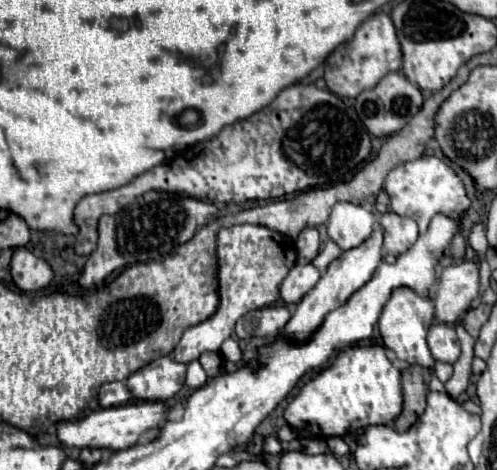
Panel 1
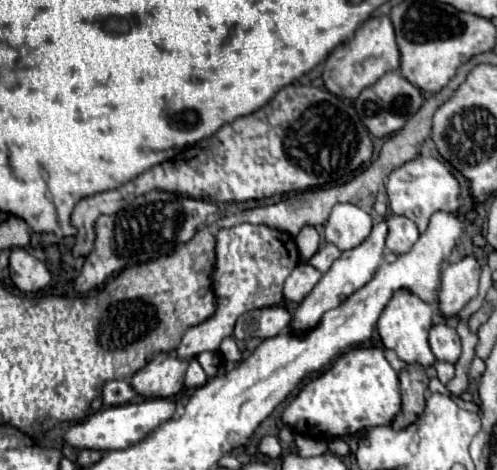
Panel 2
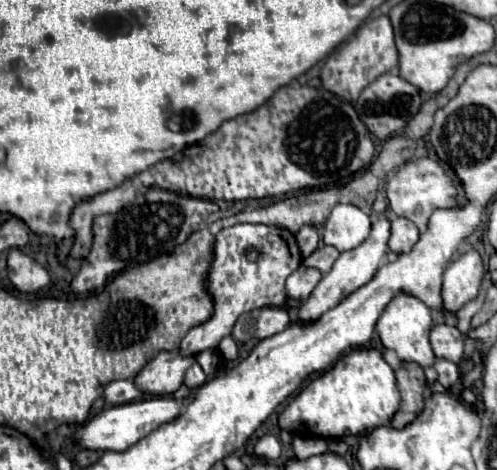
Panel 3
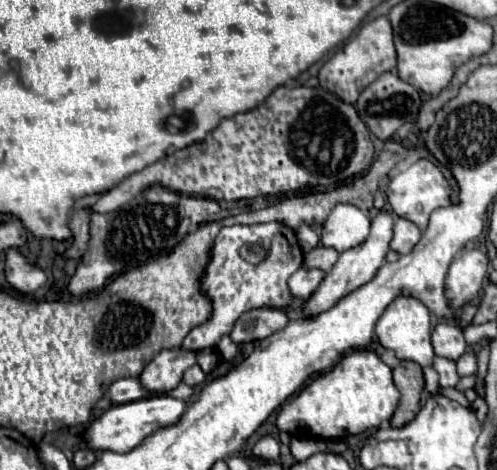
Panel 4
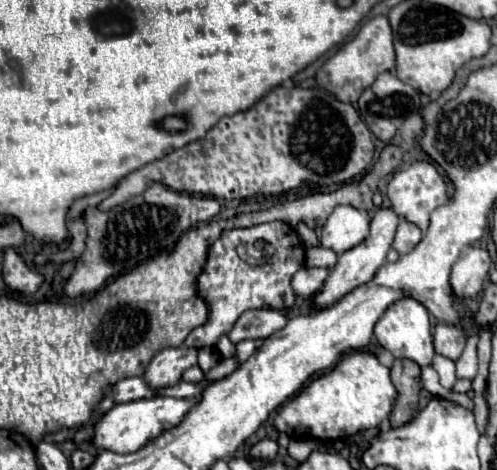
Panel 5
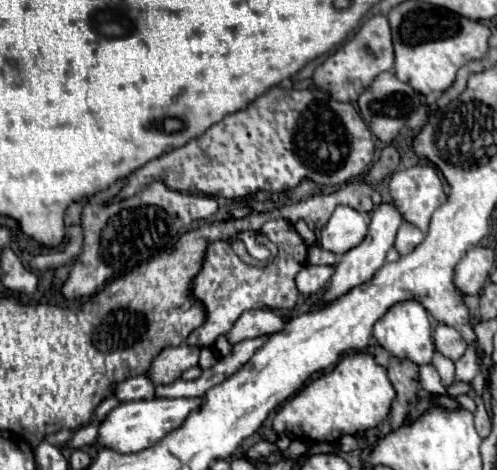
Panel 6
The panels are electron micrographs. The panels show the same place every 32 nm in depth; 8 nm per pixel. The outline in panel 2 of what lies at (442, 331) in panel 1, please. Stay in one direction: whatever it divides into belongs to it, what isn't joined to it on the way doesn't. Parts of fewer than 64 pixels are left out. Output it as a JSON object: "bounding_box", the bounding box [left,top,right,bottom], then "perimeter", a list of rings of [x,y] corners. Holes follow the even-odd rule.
{"bounding_box":[428,324,460,364],"perimeter":[[[434,324],[428,334],[428,344],[432,348],[432,354],[436,360],[444,360],[454,364],[460,358],[460,338],[456,330],[448,324]]]}

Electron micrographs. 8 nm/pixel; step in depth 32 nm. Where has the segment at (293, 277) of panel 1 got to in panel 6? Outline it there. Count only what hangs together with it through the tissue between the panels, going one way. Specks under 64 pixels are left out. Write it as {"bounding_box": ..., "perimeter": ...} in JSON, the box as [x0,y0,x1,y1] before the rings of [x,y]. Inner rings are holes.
{"bounding_box":[294,266,334,296],"perimeter":[[[304,266],[294,278],[296,290],[304,296],[316,294],[328,284],[332,272],[334,272],[332,266]]]}

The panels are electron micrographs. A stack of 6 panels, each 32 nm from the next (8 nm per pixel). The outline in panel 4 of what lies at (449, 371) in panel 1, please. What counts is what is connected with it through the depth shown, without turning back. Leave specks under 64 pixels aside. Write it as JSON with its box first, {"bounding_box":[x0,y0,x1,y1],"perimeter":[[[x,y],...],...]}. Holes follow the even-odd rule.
{"bounding_box":[434,358,460,388],"perimeter":[[[438,358],[434,360],[434,368],[438,374],[440,374],[440,386],[446,386],[446,388],[452,388],[456,386],[456,382],[460,380],[458,372],[456,372],[456,364],[452,360],[444,360],[444,358]]]}

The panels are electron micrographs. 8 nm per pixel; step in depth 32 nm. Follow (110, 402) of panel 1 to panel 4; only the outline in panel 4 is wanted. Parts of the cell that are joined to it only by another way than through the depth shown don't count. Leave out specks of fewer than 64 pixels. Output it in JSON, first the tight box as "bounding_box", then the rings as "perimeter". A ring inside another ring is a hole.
{"bounding_box":[106,378,150,404],"perimeter":[[[124,378],[124,380],[112,382],[106,394],[112,404],[126,404],[126,402],[134,402],[150,396],[136,378]]]}

